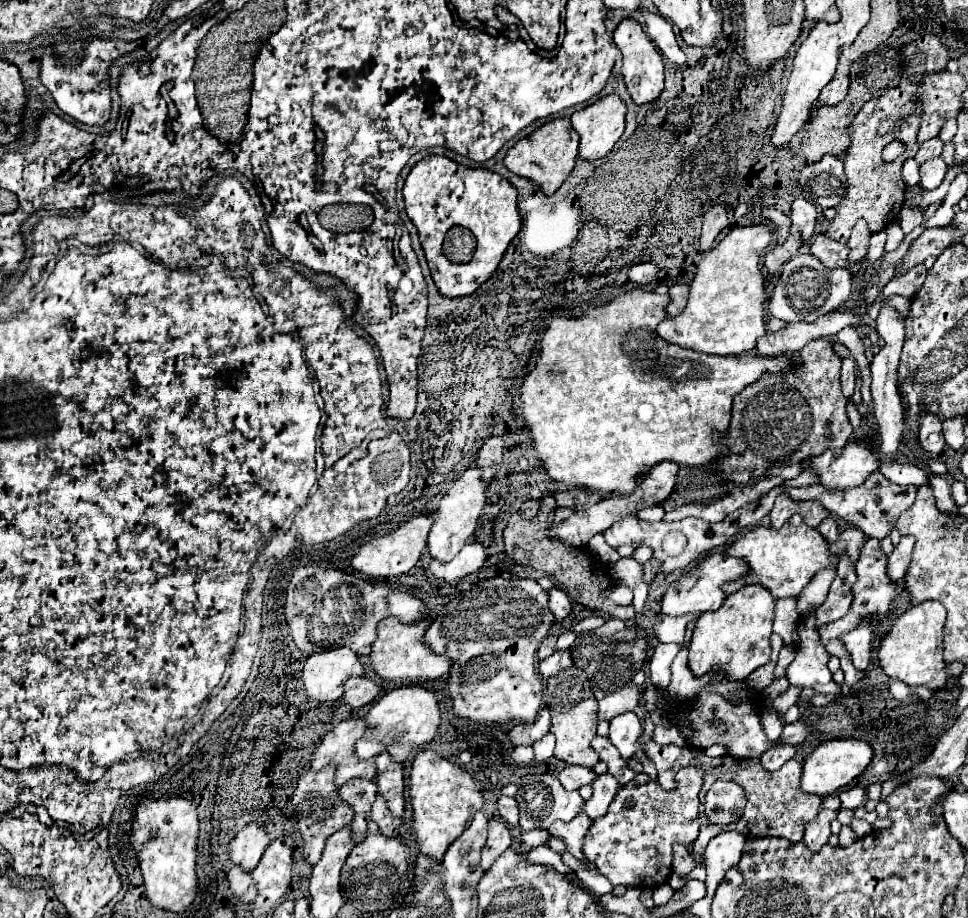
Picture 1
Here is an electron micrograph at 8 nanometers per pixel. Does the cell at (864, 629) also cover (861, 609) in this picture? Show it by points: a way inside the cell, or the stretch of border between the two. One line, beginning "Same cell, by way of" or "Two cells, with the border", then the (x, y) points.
Two cells, with the border (865, 671), (855, 667), (853, 656), (848, 652), (841, 637), (848, 634), (848, 632), (853, 632), (864, 620), (869, 619), (871, 623)

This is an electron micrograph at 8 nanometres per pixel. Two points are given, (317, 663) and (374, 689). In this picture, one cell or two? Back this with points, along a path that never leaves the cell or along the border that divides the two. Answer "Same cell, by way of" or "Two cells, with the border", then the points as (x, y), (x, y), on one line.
Two cells, with the border (341, 700), (342, 696), (344, 695), (344, 684), (350, 678), (360, 678), (360, 676), (365, 675)

